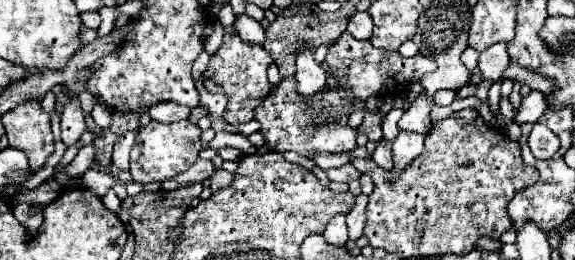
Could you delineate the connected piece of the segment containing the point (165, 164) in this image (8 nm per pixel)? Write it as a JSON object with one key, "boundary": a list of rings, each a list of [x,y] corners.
{"boundary":[[[189,119],[177,121],[177,123],[159,123],[159,121],[149,121],[145,127],[137,131],[135,145],[131,149],[131,175],[133,181],[139,183],[151,183],[151,181],[167,181],[183,171],[187,171],[199,151],[201,151],[201,129],[191,123]]]}

